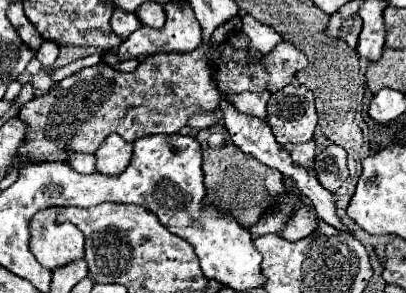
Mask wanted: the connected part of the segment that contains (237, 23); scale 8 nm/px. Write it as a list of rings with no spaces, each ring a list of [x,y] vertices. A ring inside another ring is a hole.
[[[239,16],[221,24],[212,34],[212,40],[208,45],[198,46],[194,52],[188,54],[154,54],[148,56],[148,60],[142,60],[134,72],[120,72],[114,70],[112,66],[98,62],[96,66],[82,68],[80,72],[60,80],[54,88],[50,88],[46,94],[34,96],[28,104],[22,106],[20,110],[20,120],[28,126],[26,140],[18,148],[16,158],[20,160],[18,164],[38,164],[38,162],[68,162],[68,150],[80,152],[80,154],[94,154],[98,146],[104,142],[106,136],[112,132],[120,134],[126,142],[134,142],[142,136],[150,134],[176,134],[180,128],[186,126],[188,118],[196,112],[214,112],[222,96],[216,90],[212,76],[210,76],[210,62],[206,58],[206,50],[211,45],[218,46],[224,41],[228,33],[240,31],[242,21]]]

